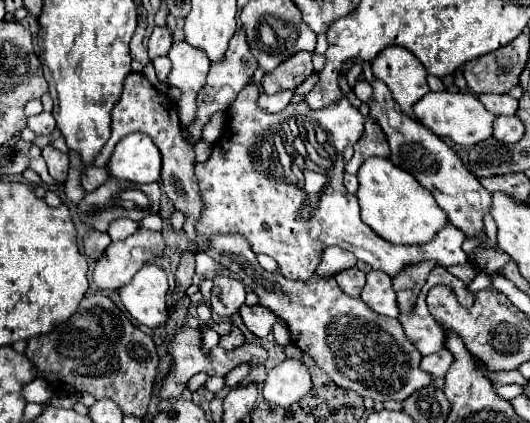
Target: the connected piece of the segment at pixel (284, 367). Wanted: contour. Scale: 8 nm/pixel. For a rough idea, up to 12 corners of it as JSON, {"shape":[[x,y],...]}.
{"shape":[[284,360],[264,380],[262,396],[288,406],[310,390],[300,360]]}

